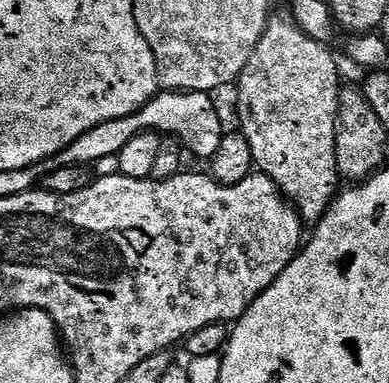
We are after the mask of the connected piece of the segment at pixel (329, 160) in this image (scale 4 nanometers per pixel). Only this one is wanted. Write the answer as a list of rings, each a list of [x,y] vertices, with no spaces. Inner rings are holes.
[[[272,19],[238,78],[238,129],[252,149],[255,168],[275,183],[304,223],[319,223],[338,196],[336,113],[342,74],[330,50],[291,20]]]

